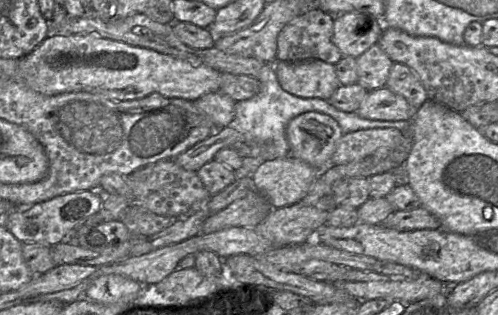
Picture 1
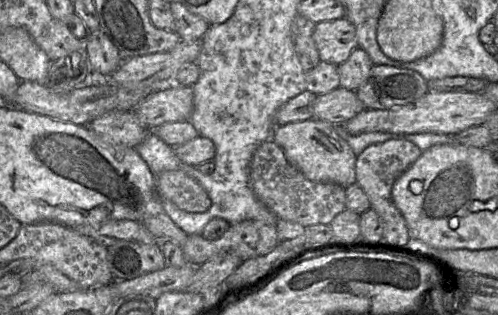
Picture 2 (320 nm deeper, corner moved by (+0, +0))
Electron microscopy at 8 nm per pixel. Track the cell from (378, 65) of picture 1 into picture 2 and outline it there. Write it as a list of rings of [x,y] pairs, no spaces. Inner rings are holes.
[[[355,48],[349,58],[338,65],[340,87],[355,91],[367,80],[373,67],[368,54],[361,48]]]

